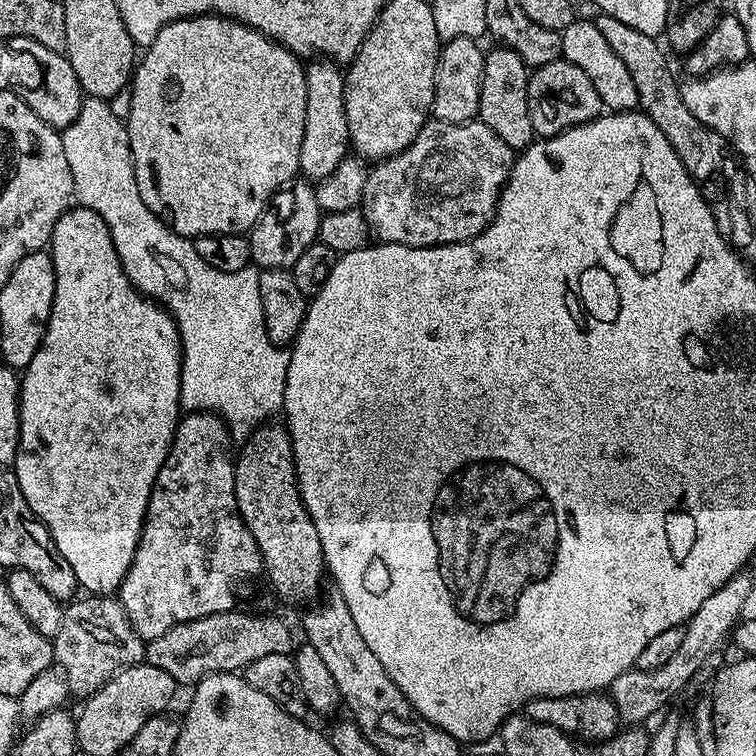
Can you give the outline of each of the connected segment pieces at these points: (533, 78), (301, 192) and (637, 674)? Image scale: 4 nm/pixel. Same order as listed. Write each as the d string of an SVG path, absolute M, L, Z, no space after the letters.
M563 58L531 69L528 77L528 105L530 126L534 126L536 136L540 138L557 136L571 128L589 124L605 111L602 98L598 98L598 90L594 90L594 82L590 82L590 74Z
M293 182L280 188L272 195L264 213L256 220L256 224L247 233L251 263L257 269L286 268L291 270L294 262L311 244L317 243L320 235L320 217L315 187L311 183Z
M748 570L734 573L724 585L710 594L696 608L696 613L690 617L684 628L682 646L678 646L678 654L666 662L666 666L658 666L654 670L642 670L635 666L627 672L618 674L614 682L609 684L606 692L611 696L617 714L621 721L628 726L640 726L654 710L665 707L671 696L676 696L692 680L692 675L708 660L712 651L719 649L729 639L730 633L742 619L742 606L746 606L746 598L750 595L750 588L754 577Z

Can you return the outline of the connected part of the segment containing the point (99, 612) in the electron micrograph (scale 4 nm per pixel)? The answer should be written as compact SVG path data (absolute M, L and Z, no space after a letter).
M88 594L65 607L62 626L54 637L54 660L64 669L69 693L87 698L121 668L144 660L145 639L134 630L119 599L108 594Z

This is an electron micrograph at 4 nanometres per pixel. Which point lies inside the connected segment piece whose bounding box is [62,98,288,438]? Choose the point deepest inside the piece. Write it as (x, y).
(228, 366)

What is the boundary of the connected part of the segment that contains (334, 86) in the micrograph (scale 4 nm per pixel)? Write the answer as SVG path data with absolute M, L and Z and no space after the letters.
M312 62L305 67L304 77L306 78L306 130L302 134L300 172L308 175L309 177L305 177L309 181L319 182L334 174L334 170L338 170L338 162L342 162L350 152L344 97L345 73L335 63Z

